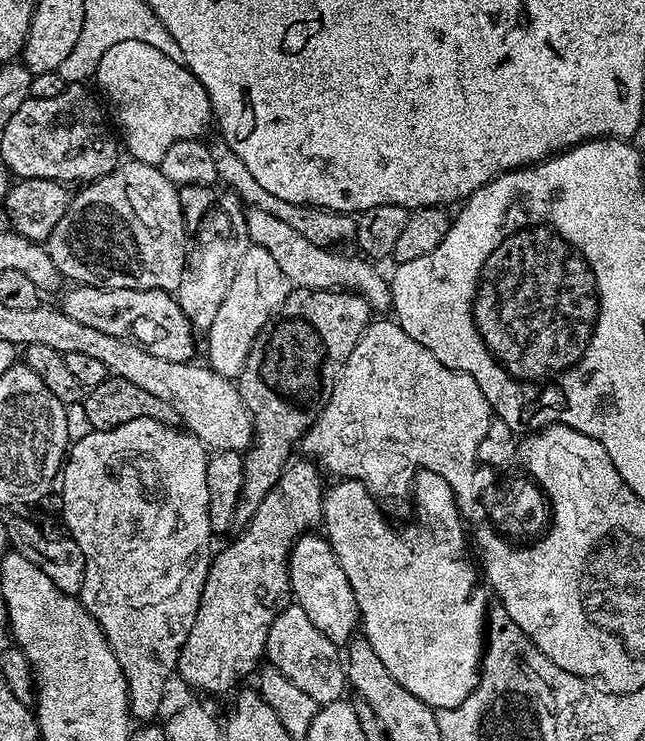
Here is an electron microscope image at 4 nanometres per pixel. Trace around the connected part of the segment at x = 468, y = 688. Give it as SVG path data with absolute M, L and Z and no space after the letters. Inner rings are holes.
M421 470L416 473L410 492L413 497L416 495L416 521L396 529L376 509L377 497L362 490L359 480L341 479L322 497L322 528L328 545L338 558L338 566L342 566L350 582L350 590L354 590L362 634L370 646L374 646L374 654L382 658L382 666L386 666L414 698L426 702L432 709L453 708L468 697L480 677L489 593L478 579L477 565L464 557L461 509L446 480L440 474Z

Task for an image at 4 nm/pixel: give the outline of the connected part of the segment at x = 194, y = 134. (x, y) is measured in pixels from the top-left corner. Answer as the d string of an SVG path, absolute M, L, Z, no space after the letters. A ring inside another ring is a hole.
M131 40L110 46L102 54L102 62L98 62L94 84L100 87L99 95L106 104L108 99L110 112L112 107L116 115L115 127L118 132L120 127L127 155L143 164L160 165L174 142L203 137L214 120L212 103L202 82L181 61L166 58L162 50L154 50L146 42Z

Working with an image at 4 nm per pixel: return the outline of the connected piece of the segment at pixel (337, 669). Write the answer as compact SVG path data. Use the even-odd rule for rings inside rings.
M294 602L280 609L270 626L266 660L278 669L298 690L310 694L317 706L333 703L341 699L346 692L346 677L341 649L310 618L306 618L306 610L302 610Z

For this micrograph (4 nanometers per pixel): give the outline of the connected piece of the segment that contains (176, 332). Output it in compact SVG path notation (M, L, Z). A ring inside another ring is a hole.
M72 286L69 289L68 293L63 293L62 311L74 318L74 322L82 322L82 326L94 326L94 330L102 330L102 334L123 336L154 354L154 358L166 358L166 362L186 364L195 357L192 356L196 352L196 344L192 341L194 329L184 317L173 293L87 286Z

